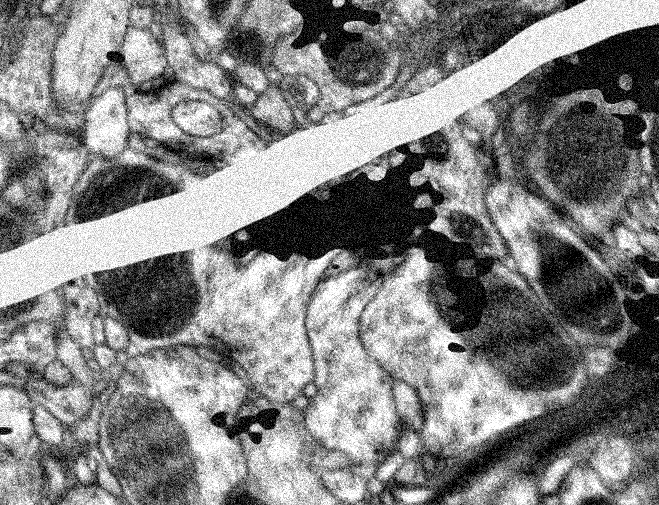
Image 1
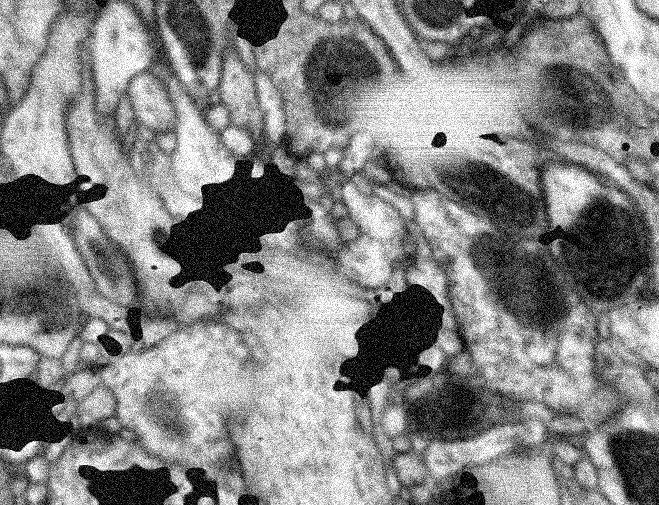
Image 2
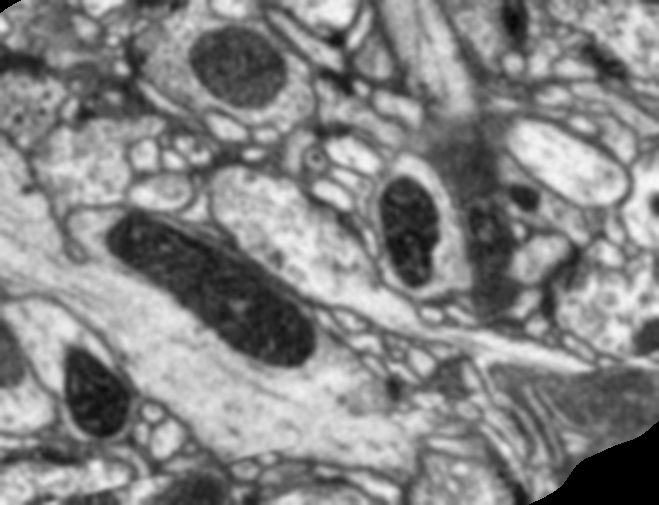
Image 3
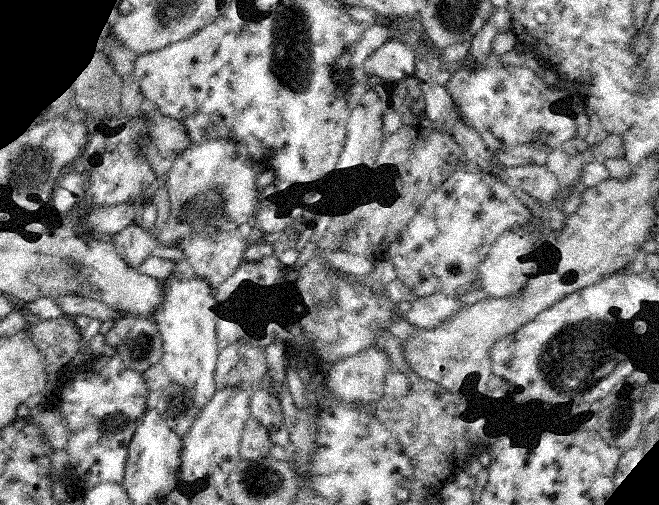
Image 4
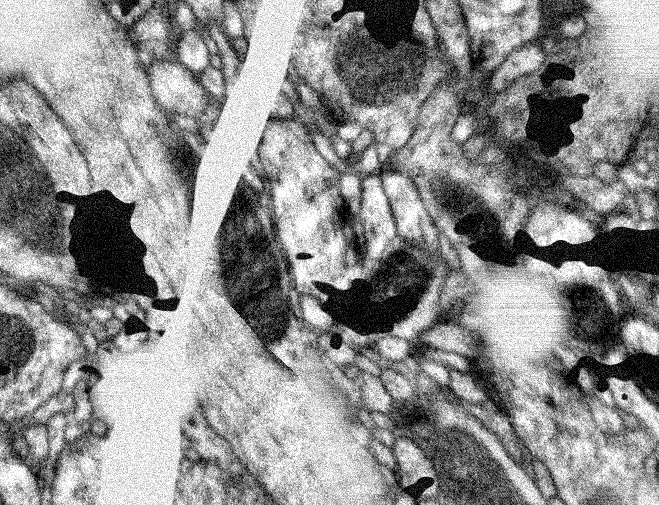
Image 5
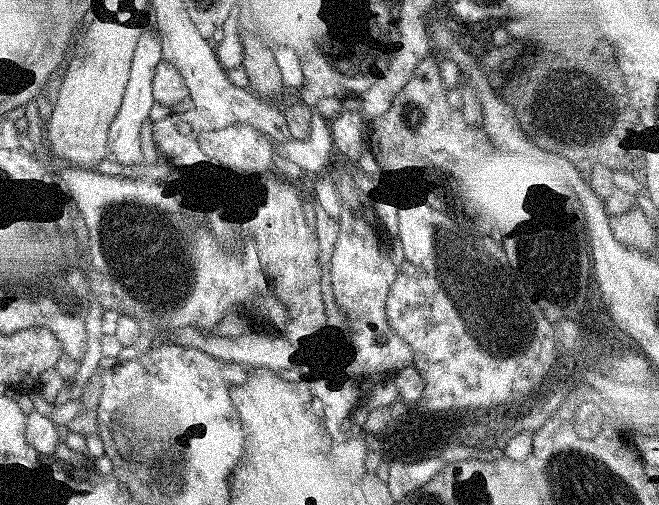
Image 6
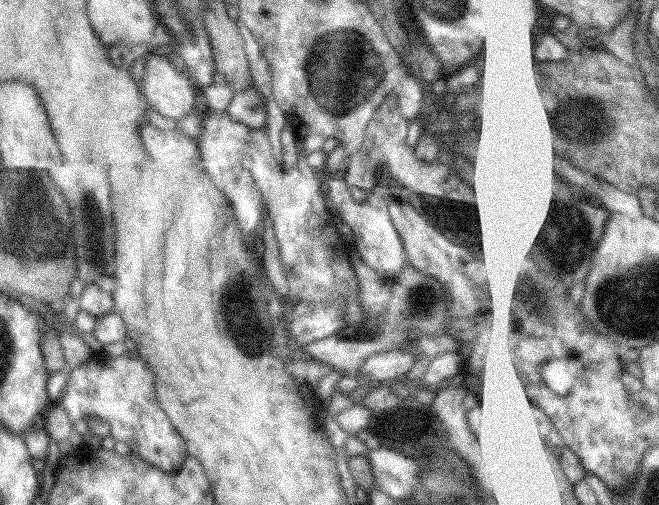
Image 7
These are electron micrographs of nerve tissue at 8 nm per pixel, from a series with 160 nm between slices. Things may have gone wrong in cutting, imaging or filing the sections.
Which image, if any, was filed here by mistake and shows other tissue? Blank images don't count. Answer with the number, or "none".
4

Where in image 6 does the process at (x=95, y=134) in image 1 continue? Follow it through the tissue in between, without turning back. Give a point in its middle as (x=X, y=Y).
(x=139, y=100)

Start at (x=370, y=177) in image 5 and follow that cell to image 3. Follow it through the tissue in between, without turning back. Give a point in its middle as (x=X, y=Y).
(x=361, y=188)

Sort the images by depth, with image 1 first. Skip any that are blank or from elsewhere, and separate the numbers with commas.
1, 6, 2, 7, 5, 3

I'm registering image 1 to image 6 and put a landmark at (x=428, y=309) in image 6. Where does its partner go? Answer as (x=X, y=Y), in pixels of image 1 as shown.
(x=421, y=321)

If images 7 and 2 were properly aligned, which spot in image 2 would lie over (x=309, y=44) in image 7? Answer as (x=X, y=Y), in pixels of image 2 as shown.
(x=309, y=53)

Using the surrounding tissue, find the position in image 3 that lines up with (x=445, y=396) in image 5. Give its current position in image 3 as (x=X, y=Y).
(x=491, y=343)

